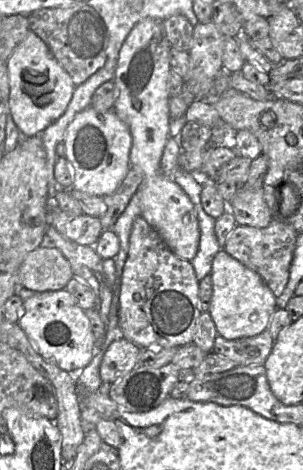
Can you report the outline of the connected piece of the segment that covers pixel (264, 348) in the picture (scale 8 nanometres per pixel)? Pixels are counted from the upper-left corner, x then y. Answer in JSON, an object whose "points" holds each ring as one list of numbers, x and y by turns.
{"points":[[268,330,252,336,238,339,225,339,217,335,213,353,224,356,240,366,264,365,272,351,275,340]]}

